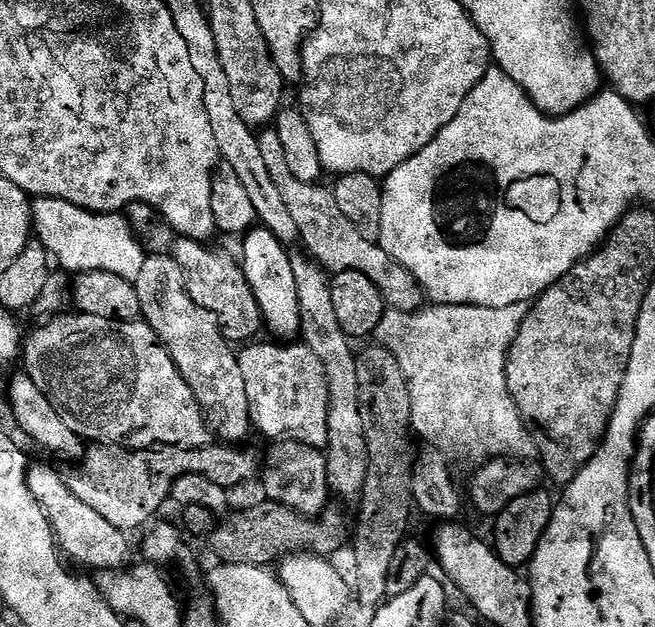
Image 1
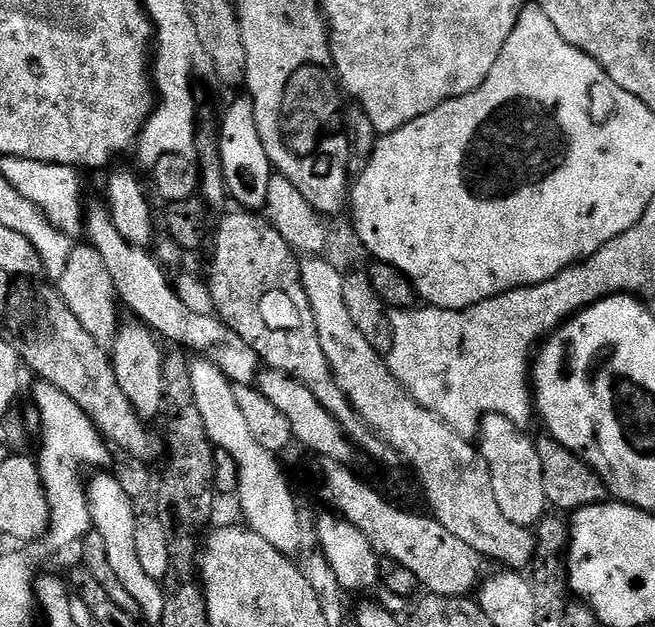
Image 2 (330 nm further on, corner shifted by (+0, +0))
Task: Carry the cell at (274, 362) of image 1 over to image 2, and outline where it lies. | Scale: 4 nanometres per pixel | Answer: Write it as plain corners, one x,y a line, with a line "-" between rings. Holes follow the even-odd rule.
103,203
87,209
82,220
82,228
86,233
87,243
102,256
106,262
106,271
110,274
110,282
114,282
119,303
133,312
137,321
143,322
152,329
157,337
165,336
178,344
185,344
197,357
209,360
218,368
233,385
248,386
255,381
262,368
262,361
234,330
230,330
215,315
203,316
199,312
187,309
177,295
175,287
168,282
161,261
145,248
138,248
126,242
122,234
118,234
118,226
114,226
112,215

